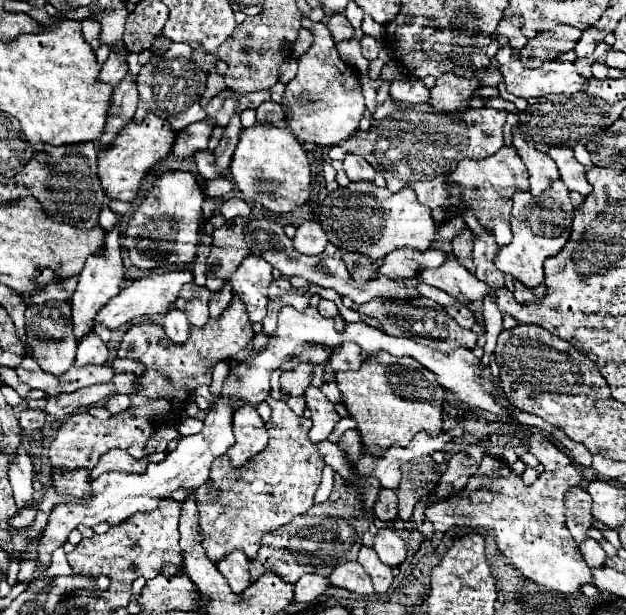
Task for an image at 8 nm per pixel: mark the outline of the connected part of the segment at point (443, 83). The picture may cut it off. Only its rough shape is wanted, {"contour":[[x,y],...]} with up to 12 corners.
{"contour":[[445,73],[431,89],[437,111],[463,111],[479,79]]}

